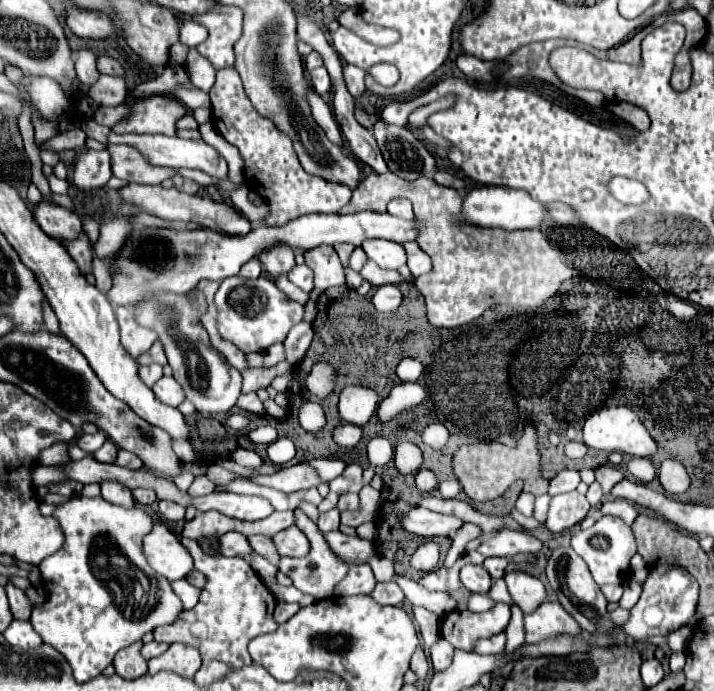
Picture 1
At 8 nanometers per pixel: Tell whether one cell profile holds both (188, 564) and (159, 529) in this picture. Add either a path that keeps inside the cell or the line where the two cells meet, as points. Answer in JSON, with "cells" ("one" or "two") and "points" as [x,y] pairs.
{"cells":"one","points":[[171,557]]}

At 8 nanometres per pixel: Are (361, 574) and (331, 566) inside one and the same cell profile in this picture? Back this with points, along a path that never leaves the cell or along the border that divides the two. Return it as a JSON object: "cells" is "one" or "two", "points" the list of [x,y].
{"cells":"two","points":[[335,594],[336,585],[339,584],[339,582],[345,577],[345,574],[348,573],[348,569],[351,569],[354,565],[357,565],[358,563]]}

